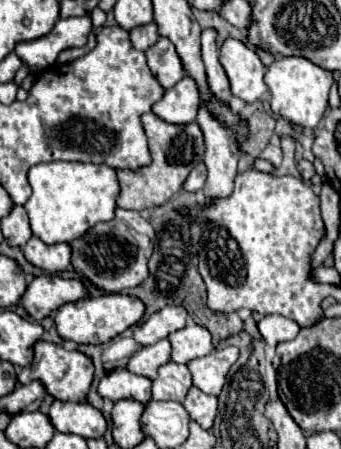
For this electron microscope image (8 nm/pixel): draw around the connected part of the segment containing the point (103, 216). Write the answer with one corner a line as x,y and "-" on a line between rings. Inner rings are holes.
47,162
33,166
27,178
33,194
27,204
23,204
23,208
27,210
31,232
45,244
71,242
83,236
97,222
107,222
115,216
119,182
115,170
105,164

